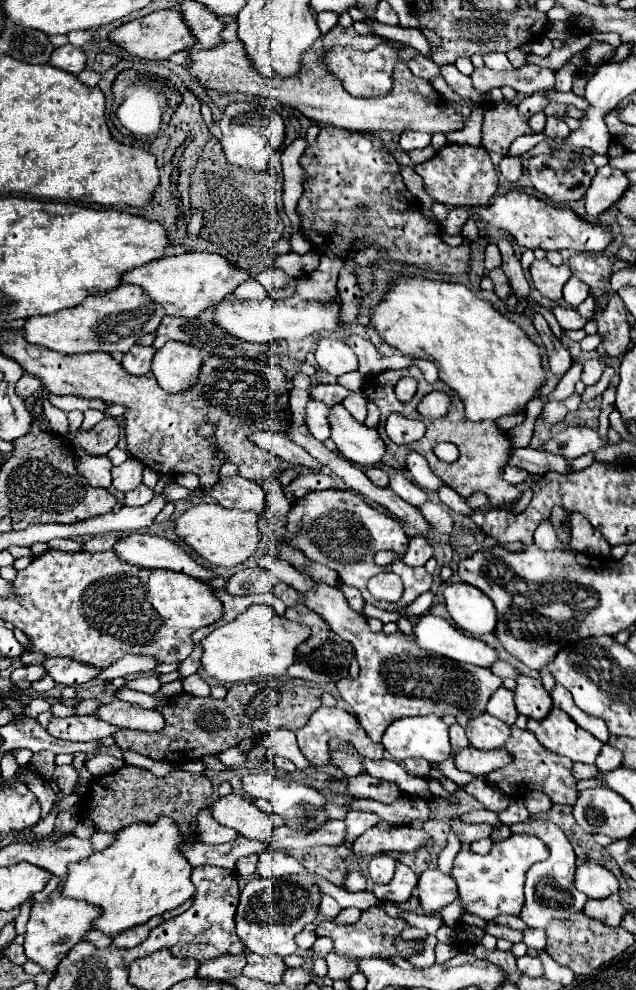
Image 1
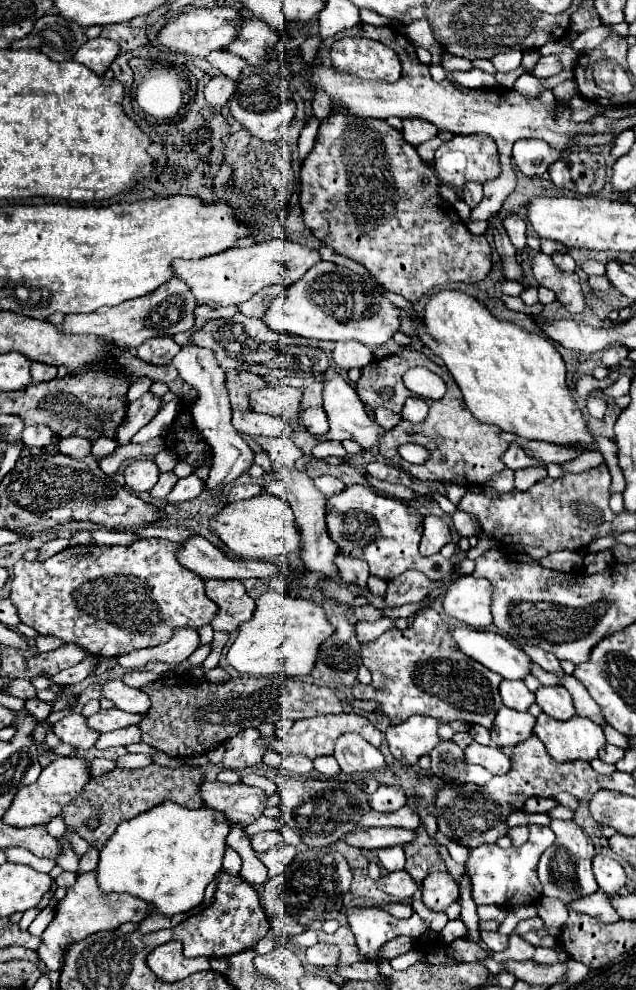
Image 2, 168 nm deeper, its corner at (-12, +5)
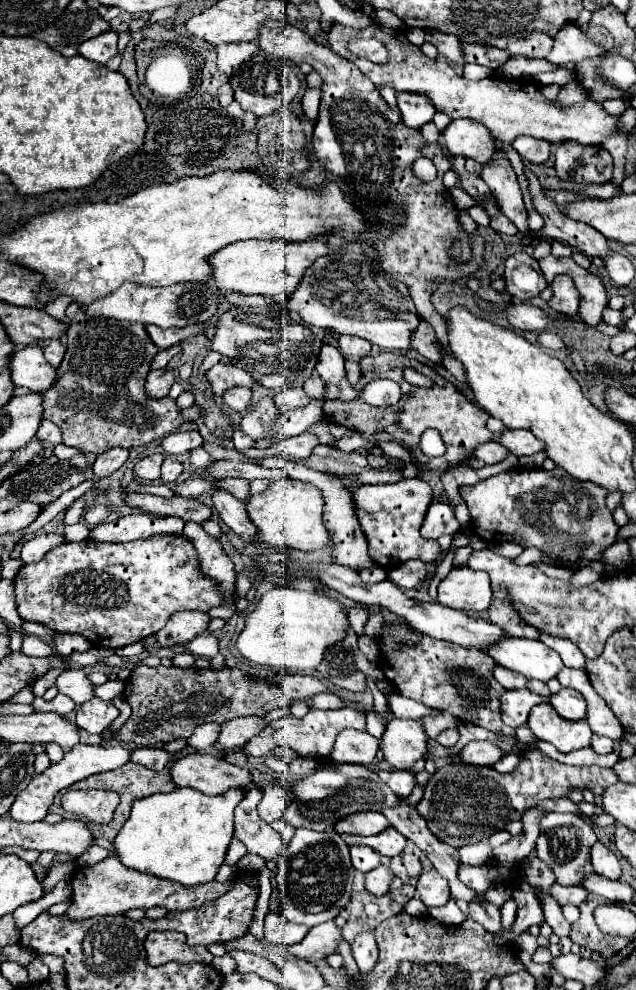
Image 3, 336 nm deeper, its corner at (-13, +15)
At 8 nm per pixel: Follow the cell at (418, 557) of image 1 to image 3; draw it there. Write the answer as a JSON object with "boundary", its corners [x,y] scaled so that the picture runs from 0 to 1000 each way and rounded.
{"boundary":[[[682,506],[673,512],[673,518],[670,518],[670,524],[664,528],[660,538],[667,544],[689,544],[695,540],[717,540],[723,536],[723,532],[726,530],[714,522],[711,512],[704,508]]]}

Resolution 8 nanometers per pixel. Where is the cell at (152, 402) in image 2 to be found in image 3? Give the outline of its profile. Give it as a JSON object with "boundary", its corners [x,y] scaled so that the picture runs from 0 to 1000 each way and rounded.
{"boundary":[[[248,373],[248,375],[236,375],[230,381],[230,399],[239,403],[255,403],[264,399],[267,391],[274,387],[274,377],[264,373]]]}

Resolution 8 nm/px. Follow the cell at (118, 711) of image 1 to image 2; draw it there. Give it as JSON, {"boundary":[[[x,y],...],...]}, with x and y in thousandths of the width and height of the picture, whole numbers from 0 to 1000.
{"boundary":[[[159,716],[156,720],[137,724],[137,734],[156,740],[171,740],[181,736],[193,736],[203,732],[215,732],[228,722],[209,722],[190,716]]]}

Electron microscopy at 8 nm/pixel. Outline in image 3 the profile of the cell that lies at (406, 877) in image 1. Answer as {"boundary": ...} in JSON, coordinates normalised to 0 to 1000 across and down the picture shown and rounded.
{"boundary":[[[597,874],[585,880],[575,882],[575,898],[588,904],[604,904],[613,900],[613,894],[616,894],[616,888],[619,888],[619,880],[607,874]]]}

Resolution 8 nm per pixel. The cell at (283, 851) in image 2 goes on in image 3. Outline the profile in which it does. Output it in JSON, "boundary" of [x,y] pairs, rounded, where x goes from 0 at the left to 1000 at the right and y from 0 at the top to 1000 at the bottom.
{"boundary":[[[396,795],[387,805],[371,815],[368,843],[387,854],[390,862],[409,864],[418,870],[431,870],[447,862],[447,849],[440,841],[412,831],[406,823],[406,809],[412,807],[412,797]]]}

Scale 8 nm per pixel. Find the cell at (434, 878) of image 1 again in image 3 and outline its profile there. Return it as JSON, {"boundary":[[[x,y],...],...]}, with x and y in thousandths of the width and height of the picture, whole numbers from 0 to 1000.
{"boundary":[[[686,878],[670,880],[670,882],[660,884],[657,902],[660,902],[660,910],[670,916],[695,916],[708,908],[704,890]]]}

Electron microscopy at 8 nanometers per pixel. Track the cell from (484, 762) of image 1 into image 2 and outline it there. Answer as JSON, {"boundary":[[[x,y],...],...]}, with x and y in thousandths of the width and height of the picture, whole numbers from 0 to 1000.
{"boundary":[[[741,751],[731,757],[731,767],[734,767],[734,771],[747,771],[747,773],[763,775],[775,783],[794,783],[803,775],[800,763],[791,761],[788,757],[781,757],[778,753],[763,755],[763,753],[753,753],[753,751]]]}

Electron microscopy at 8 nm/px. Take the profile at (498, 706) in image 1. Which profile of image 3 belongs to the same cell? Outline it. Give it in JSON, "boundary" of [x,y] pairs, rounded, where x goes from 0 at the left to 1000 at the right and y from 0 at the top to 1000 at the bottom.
{"boundary":[[[786,672],[777,674],[777,684],[796,696],[827,696],[827,684],[821,684],[818,680],[808,680],[802,676],[789,676]]]}

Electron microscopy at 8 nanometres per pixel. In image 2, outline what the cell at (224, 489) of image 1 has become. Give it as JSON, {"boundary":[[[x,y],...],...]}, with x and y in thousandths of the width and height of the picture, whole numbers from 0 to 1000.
{"boundary":[[[388,488],[388,490],[369,490],[360,496],[357,506],[363,508],[363,506],[379,506],[379,504],[395,504],[395,502],[404,502],[404,500],[410,500],[410,492],[407,490],[395,490],[395,488]]]}

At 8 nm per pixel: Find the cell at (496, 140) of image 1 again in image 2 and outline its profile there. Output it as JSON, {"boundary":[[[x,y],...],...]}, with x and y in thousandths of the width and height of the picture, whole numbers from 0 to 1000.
{"boundary":[[[564,23],[555,29],[549,29],[549,35],[580,37],[580,39],[593,39],[599,43],[618,45],[627,60],[634,62],[634,72],[631,72],[627,82],[621,82],[621,84],[574,82],[574,80],[561,80],[555,76],[524,72],[514,64],[514,52],[508,52],[508,49],[517,49],[517,43],[508,43],[508,47],[502,49],[502,56],[508,58],[508,66],[486,66],[483,68],[473,62],[473,58],[447,58],[442,54],[432,54],[432,62],[440,67],[467,72],[467,76],[476,70],[486,70],[489,72],[489,78],[486,78],[489,86],[508,90],[520,98],[524,110],[539,110],[539,112],[549,112],[555,116],[590,118],[590,120],[608,120],[618,116],[631,118],[631,120],[659,118],[659,120],[678,122],[687,130],[703,130],[715,136],[722,136],[722,134],[769,134],[785,148],[788,175],[781,181],[759,187],[759,201],[741,213],[741,221],[769,223],[772,217],[778,217],[788,211],[791,203],[807,195],[810,173],[803,169],[803,148],[813,140],[851,140],[851,142],[863,144],[866,148],[873,148],[876,153],[888,153],[898,148],[898,140],[904,136],[936,136],[936,130],[929,124],[898,122],[898,110],[885,104],[857,106],[844,100],[829,100],[829,98],[816,96],[810,90],[797,90],[797,88],[728,92],[709,80],[697,80],[690,84],[681,82],[675,68],[656,60],[656,56],[649,52],[649,43],[640,37],[631,39],[624,35],[624,31],[618,31],[615,27],[586,27],[586,25]]]}

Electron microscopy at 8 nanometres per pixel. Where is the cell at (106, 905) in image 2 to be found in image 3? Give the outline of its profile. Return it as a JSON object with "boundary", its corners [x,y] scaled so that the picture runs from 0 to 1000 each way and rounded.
{"boundary":[[[170,864],[164,870],[129,876],[113,886],[113,908],[110,916],[104,920],[104,926],[113,930],[132,930],[151,924],[195,924],[204,918],[236,918],[236,916],[258,916],[264,920],[292,920],[308,918],[324,910],[343,908],[362,898],[358,892],[330,890],[327,894],[318,894],[318,898],[308,898],[299,902],[296,898],[286,898],[286,894],[274,894],[274,890],[255,890],[248,886],[230,886],[226,882],[211,882],[211,878],[198,878],[182,864]]]}

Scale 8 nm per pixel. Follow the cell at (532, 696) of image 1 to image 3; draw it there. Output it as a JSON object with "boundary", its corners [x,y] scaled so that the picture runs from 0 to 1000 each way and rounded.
{"boundary":[[[884,694],[877,700],[865,704],[865,712],[877,718],[877,722],[896,728],[909,728],[921,724],[921,708],[906,696]]]}

